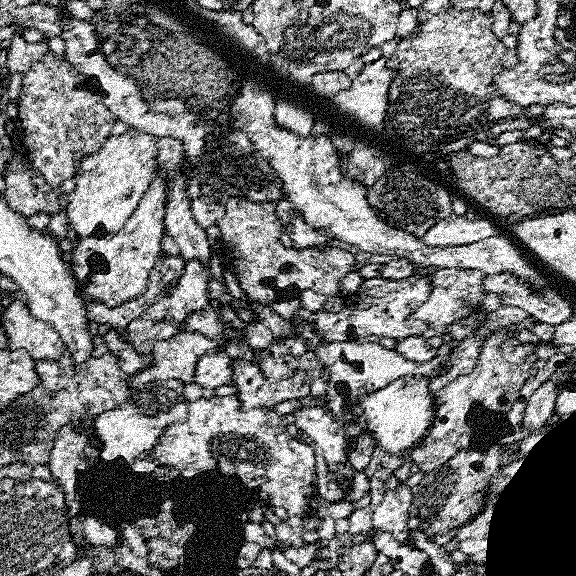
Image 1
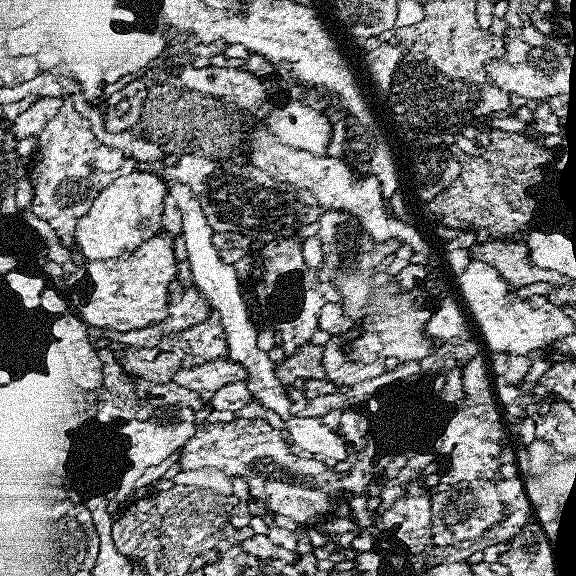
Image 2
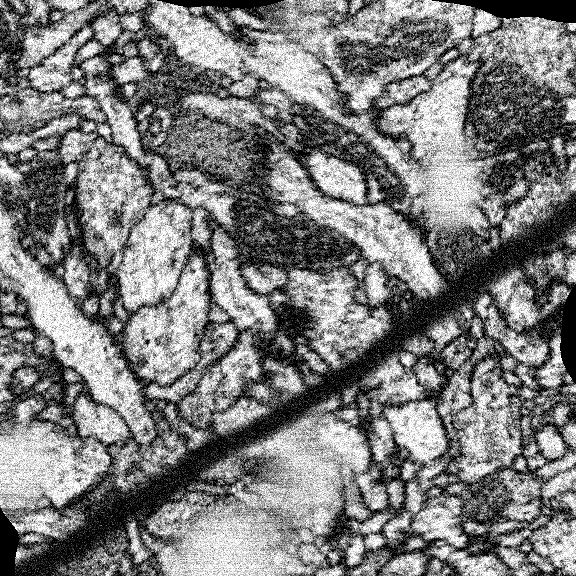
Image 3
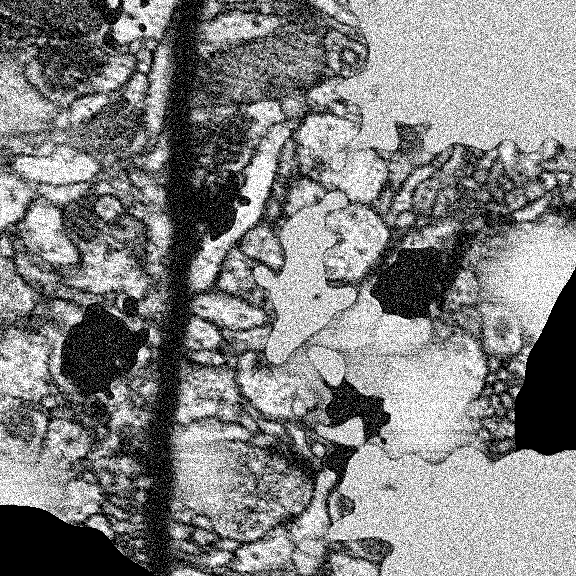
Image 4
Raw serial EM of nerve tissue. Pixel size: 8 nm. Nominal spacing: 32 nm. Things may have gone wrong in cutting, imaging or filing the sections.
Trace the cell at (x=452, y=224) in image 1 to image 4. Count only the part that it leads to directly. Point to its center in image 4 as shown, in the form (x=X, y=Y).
(x=69, y=166)

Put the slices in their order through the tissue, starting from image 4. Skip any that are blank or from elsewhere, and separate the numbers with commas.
4, 2, 3, 1

